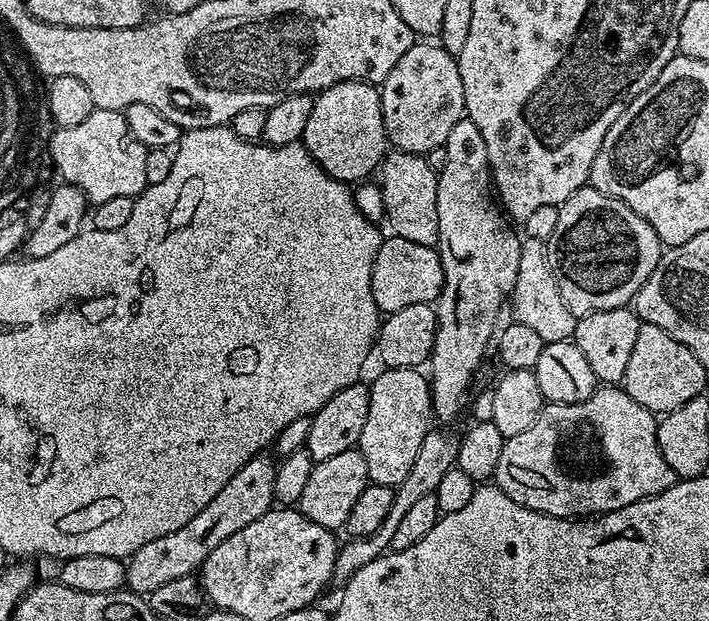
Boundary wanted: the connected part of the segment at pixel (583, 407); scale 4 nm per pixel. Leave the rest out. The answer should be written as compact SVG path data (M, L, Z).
M620 386L597 387L596 393L586 398L586 402L545 403L527 430L505 439L494 483L507 496L514 498L518 506L551 516L591 518L602 512L622 510L622 506L630 506L630 502L662 494L662 490L678 479L674 470L666 466L666 458L662 458L656 437L657 423L657 413L646 410L646 406L638 406L638 402L634 402L634 398L630 398Z

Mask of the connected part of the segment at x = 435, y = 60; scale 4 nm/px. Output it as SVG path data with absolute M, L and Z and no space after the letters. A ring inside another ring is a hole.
M414 42L394 70L379 85L382 118L388 143L397 152L427 154L434 146L442 146L450 138L450 130L465 119L462 74L456 57L436 42Z

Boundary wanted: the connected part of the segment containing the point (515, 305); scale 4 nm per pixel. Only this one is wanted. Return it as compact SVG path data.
M524 238L520 241L520 265L518 266L518 282L514 282L514 290L510 297L510 309L512 308L511 319L515 323L527 326L530 330L538 333L545 344L550 342L562 342L572 340L576 335L577 316L572 313L570 306L562 302L562 294L558 290L558 282L554 278L554 270L548 261L548 245L538 238Z

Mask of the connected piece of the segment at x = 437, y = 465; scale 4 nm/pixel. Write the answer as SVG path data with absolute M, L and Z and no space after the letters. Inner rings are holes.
M429 430L426 438L422 438L422 450L418 450L418 458L414 458L414 466L410 466L410 474L406 474L406 478L402 478L402 482L396 485L390 502L390 514L386 514L382 526L378 526L378 530L374 530L374 534L369 536L357 536L349 539L347 541L349 544L345 548L343 545L337 551L332 575L332 579L337 585L342 586L347 580L354 578L354 574L358 574L358 570L362 570L362 566L367 566L369 562L374 562L374 558L383 556L385 552L389 551L392 547L394 530L398 530L402 518L420 499L435 494L438 490L438 482L442 482L446 470L456 467L460 436L450 432L452 430L436 431Z

